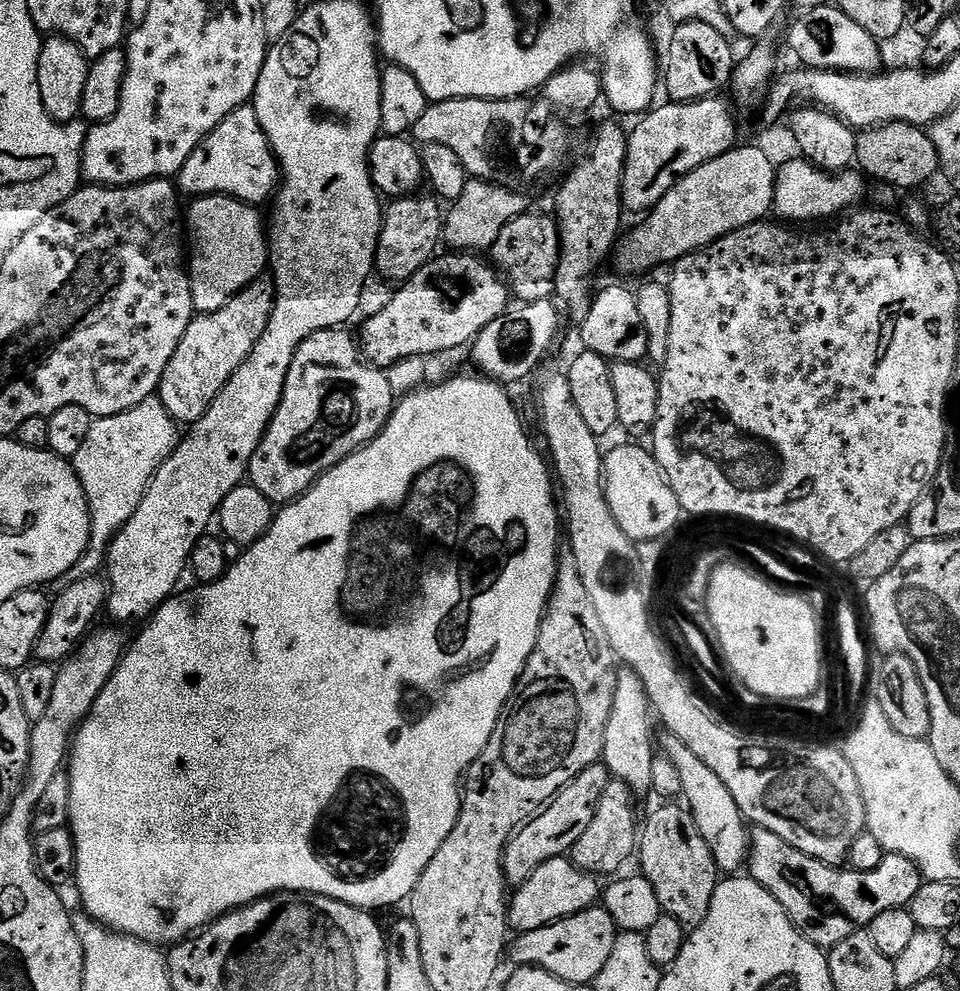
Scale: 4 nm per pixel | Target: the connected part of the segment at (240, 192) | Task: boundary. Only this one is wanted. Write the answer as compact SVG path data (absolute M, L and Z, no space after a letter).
M245 106L230 113L186 158L178 174L178 188L188 198L230 196L244 204L261 206L275 197L281 180L280 165L258 122L258 114L251 106Z

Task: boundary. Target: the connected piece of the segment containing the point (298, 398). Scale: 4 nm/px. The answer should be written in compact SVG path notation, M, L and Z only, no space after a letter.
M343 327L327 328L310 334L300 343L300 349L290 362L282 402L248 464L247 479L266 494L273 505L283 506L304 495L319 476L329 472L350 454L371 444L372 439L386 426L394 411L394 397L390 390L387 371L373 368L358 359L358 344Z

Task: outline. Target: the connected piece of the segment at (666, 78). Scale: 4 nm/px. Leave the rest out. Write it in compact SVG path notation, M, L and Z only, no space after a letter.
M691 20L675 25L668 40L668 57L662 60L662 88L668 91L667 99L673 104L689 104L704 100L724 91L732 83L732 74L738 63L732 57L732 44L725 33L706 26L706 22Z

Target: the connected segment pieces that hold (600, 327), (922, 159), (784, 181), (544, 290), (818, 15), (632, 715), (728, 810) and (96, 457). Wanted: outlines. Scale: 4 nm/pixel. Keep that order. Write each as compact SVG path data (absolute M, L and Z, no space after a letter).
M612 284L595 293L588 312L579 321L580 340L587 351L598 354L609 362L641 363L648 355L648 335L646 326L642 326L642 317L638 315L636 293L630 287Z
M881 124L879 128L861 131L856 138L855 163L865 177L873 176L874 179L881 180L884 184L893 184L896 188L916 188L940 172L938 150L934 150L931 135L923 127L915 124Z
M795 158L782 163L776 169L776 189L774 190L774 212L781 221L824 220L827 216L839 217L855 209L864 196L865 177L856 170L845 170L835 174L815 168L803 158Z
M535 210L523 212L506 226L506 230L502 230L502 234L498 234L498 242L494 242L490 249L490 260L502 273L511 295L519 303L547 300L556 291L556 271L560 261L560 225L551 215L543 216Z
M839 6L809 8L788 28L788 44L799 63L806 68L823 72L850 72L858 76L870 76L881 71L884 56L880 53L881 41L876 40L858 22L846 18Z
M621 671L616 678L614 706L610 706L610 722L606 722L602 763L615 779L627 782L630 790L637 794L652 792L652 715L652 706L648 703L648 695L642 682L632 671Z
M665 735L663 739L663 755L668 756L670 762L674 762L678 774L682 777L683 803L692 813L694 822L698 822L698 831L702 838L706 838L706 846L710 846L710 854L714 854L717 869L724 874L739 873L748 862L750 825L745 820L738 802L734 802L734 794L726 790L726 782L722 782L722 778L718 778L718 774L714 774L714 770L710 770L710 766L706 766L706 762L702 762L702 758L698 758L698 754L694 754L694 750L686 746L686 742L670 735Z
M159 395L138 402L130 410L122 410L122 414L93 419L86 442L82 442L78 454L70 460L82 482L92 523L88 549L67 574L71 583L101 575L113 538L134 518L134 510L138 510L154 474L172 456L181 439L181 429L166 406L162 406Z

